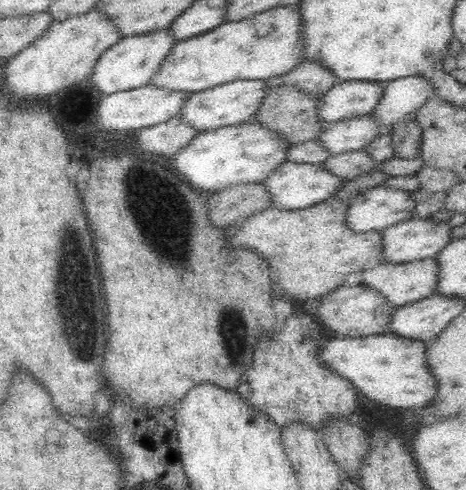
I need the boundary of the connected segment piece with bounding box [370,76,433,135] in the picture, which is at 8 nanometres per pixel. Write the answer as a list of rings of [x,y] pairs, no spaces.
[[[408,76],[385,84],[376,108],[371,112],[379,135],[392,135],[392,131],[433,94],[429,80],[421,76]]]

